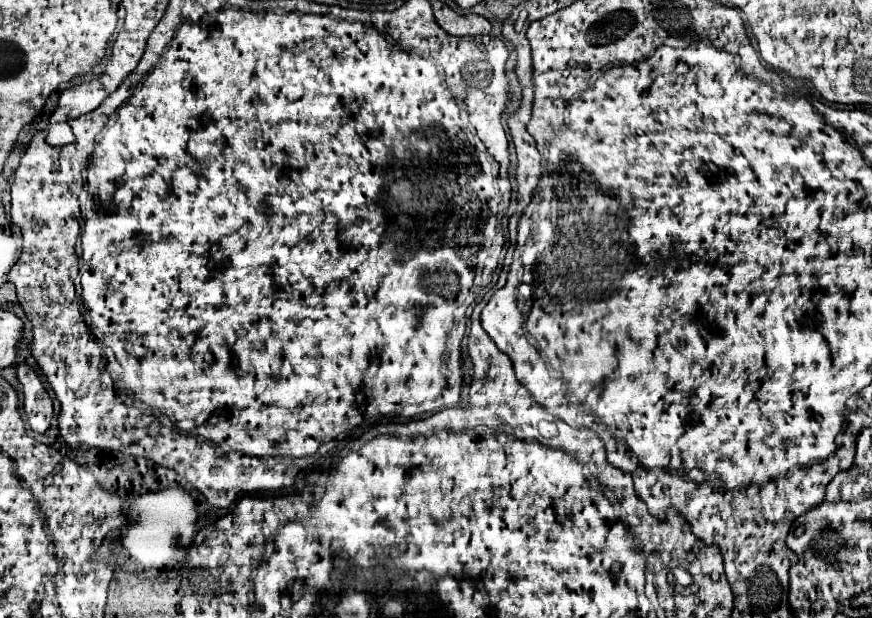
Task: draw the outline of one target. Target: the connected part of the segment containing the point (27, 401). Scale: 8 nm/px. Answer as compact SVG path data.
M20 362L16 366L16 376L22 384L22 392L24 392L24 412L28 418L28 424L34 432L46 432L50 428L52 416L54 416L54 406L52 400L44 388L44 384L40 382L40 378L36 376L36 372L26 366L24 362Z

